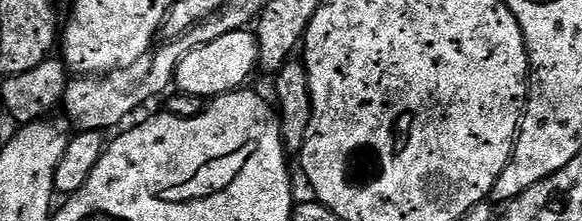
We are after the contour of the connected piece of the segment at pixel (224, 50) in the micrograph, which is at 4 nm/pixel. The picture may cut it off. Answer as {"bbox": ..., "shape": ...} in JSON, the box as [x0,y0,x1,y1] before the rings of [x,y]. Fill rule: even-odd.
{"bbox":[174,29,259,100],"shape":[[[250,29],[229,32],[225,36],[217,36],[213,44],[205,44],[201,48],[193,48],[181,64],[177,64],[174,85],[182,93],[197,96],[206,100],[220,98],[234,90],[248,85],[247,77],[256,73],[259,65],[259,42]]]}

